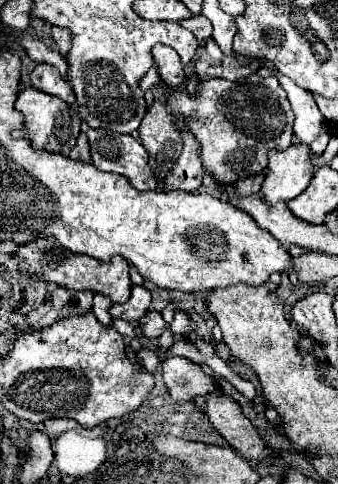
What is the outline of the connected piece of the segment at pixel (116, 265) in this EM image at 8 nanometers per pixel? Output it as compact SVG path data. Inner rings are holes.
M38 239L38 241L32 241L32 243L26 243L26 245L20 245L16 249L18 257L26 263L26 269L30 273L38 273L44 281L54 281L62 287L68 287L68 289L90 289L94 293L102 293L106 297L110 297L114 303L126 303L130 299L130 287L132 287L132 281L128 277L128 263L122 259L122 257L114 257L110 263L104 263L104 261L98 261L94 257L88 257L88 255L80 255L80 253L72 253L70 249L64 249L64 247L54 247L50 249L50 239Z

